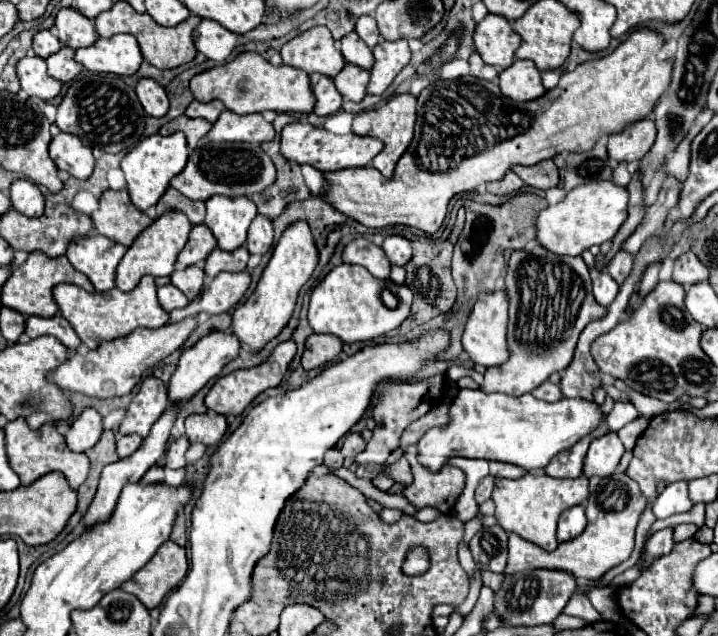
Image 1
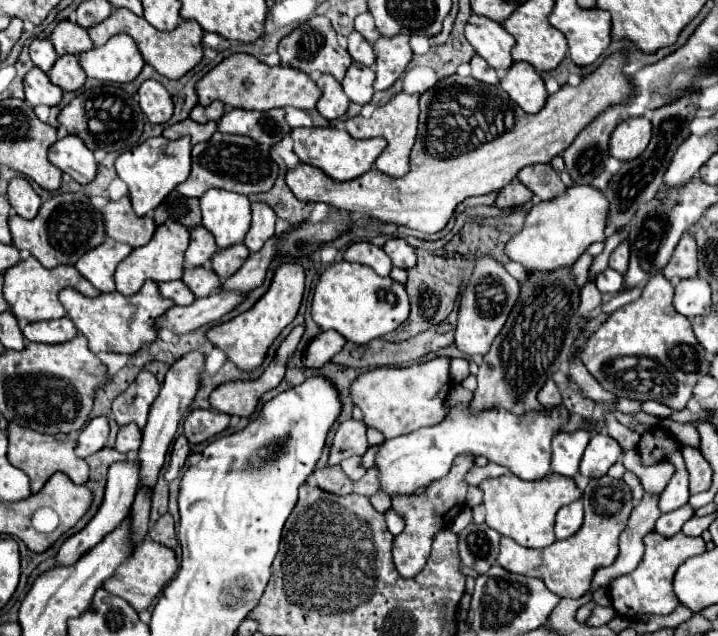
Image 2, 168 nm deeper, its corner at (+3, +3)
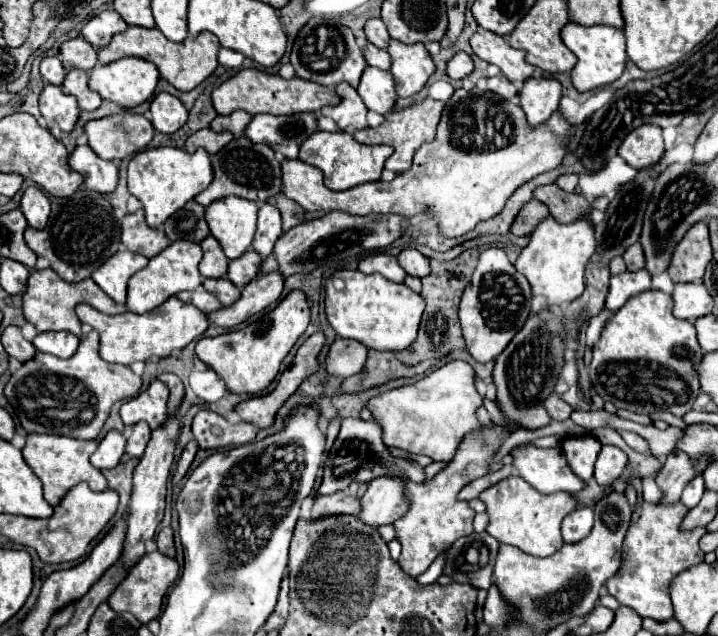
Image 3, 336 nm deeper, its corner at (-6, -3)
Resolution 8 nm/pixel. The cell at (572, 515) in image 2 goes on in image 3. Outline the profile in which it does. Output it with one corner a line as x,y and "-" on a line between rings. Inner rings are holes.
578,506
576,510
572,510
564,522
562,522
562,538
564,542
580,542
582,538
586,538
586,534
590,534
594,524
594,512
588,506

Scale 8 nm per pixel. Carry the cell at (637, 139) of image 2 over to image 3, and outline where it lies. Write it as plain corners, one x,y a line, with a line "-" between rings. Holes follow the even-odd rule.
644,124
632,130
620,144
618,154
636,170
656,164
664,154
662,128
656,128
654,124

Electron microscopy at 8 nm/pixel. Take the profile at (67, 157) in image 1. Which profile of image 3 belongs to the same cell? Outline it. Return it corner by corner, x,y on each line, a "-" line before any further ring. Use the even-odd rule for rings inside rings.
76,146
70,154
70,168
84,176
88,190
108,194
114,192
118,182
118,168
110,160
102,160
92,152
90,146

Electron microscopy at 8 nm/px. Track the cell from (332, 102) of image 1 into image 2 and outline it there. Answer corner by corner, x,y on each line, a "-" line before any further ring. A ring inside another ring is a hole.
323,74
317,80
317,86
323,90
323,96
317,102
317,110
321,112
321,116
325,116
329,120
335,120
335,118
345,116
351,100
343,92
341,84
335,78
331,78
329,74

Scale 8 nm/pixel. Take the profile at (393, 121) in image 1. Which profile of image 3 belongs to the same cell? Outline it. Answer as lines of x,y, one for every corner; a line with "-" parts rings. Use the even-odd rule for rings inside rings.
426,98
418,104
412,104
404,110
398,110
398,112
390,112
384,116
384,122
378,126
378,128
362,128
354,134
354,138
360,142
360,144
388,144
394,148
394,154
386,160
386,170
392,170
396,174
402,174
406,170
410,170
412,166
412,156
414,152
426,144
426,142
432,142
434,134
436,134
436,124
440,120
440,112
444,108
444,102
438,102
438,100
432,100
432,98

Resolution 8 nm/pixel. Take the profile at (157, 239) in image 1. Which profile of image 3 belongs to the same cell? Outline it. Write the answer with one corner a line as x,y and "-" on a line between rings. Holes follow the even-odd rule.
176,240
168,248
164,248
160,254
150,258
148,266
140,272
132,274
128,280
128,310
136,314
150,312
152,308
160,306
166,298
182,292
182,290
196,290
202,284
202,276
198,272
198,262
202,260
200,244
188,242
188,240

